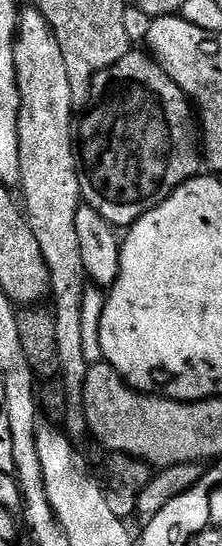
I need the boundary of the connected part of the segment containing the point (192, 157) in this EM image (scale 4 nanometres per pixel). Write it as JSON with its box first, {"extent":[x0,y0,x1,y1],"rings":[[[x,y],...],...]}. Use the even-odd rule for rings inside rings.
{"extent":[73,50,201,226],"rings":[[[143,50],[128,52],[125,58],[121,58],[121,62],[117,62],[113,67],[106,68],[101,74],[95,76],[94,82],[91,83],[91,97],[80,115],[83,117],[80,120],[78,117],[73,128],[75,155],[79,166],[79,190],[82,199],[85,201],[86,207],[97,210],[97,214],[101,214],[101,218],[105,218],[113,226],[136,224],[145,213],[156,208],[161,202],[168,200],[185,181],[193,179],[201,172],[201,136],[197,131],[197,120],[193,115],[191,101],[179,89],[177,82],[173,82],[171,75],[154,58],[148,55],[146,51],[143,51],[144,53],[139,51]]]}

